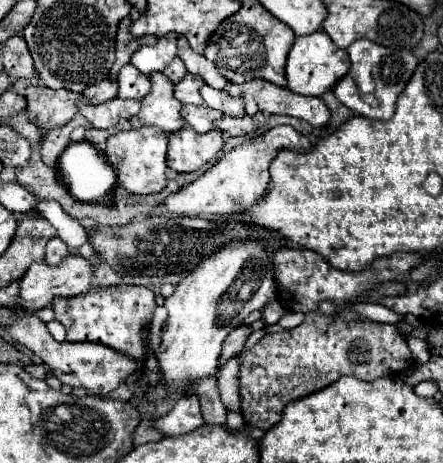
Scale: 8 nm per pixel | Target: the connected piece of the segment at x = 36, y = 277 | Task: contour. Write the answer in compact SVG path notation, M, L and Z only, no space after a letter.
M68 255L62 259L58 265L48 265L48 263L32 263L28 273L20 279L20 297L16 307L34 311L40 307L46 307L52 303L54 297L74 297L80 293L86 293L92 285L96 265L90 259L84 259L82 255Z

